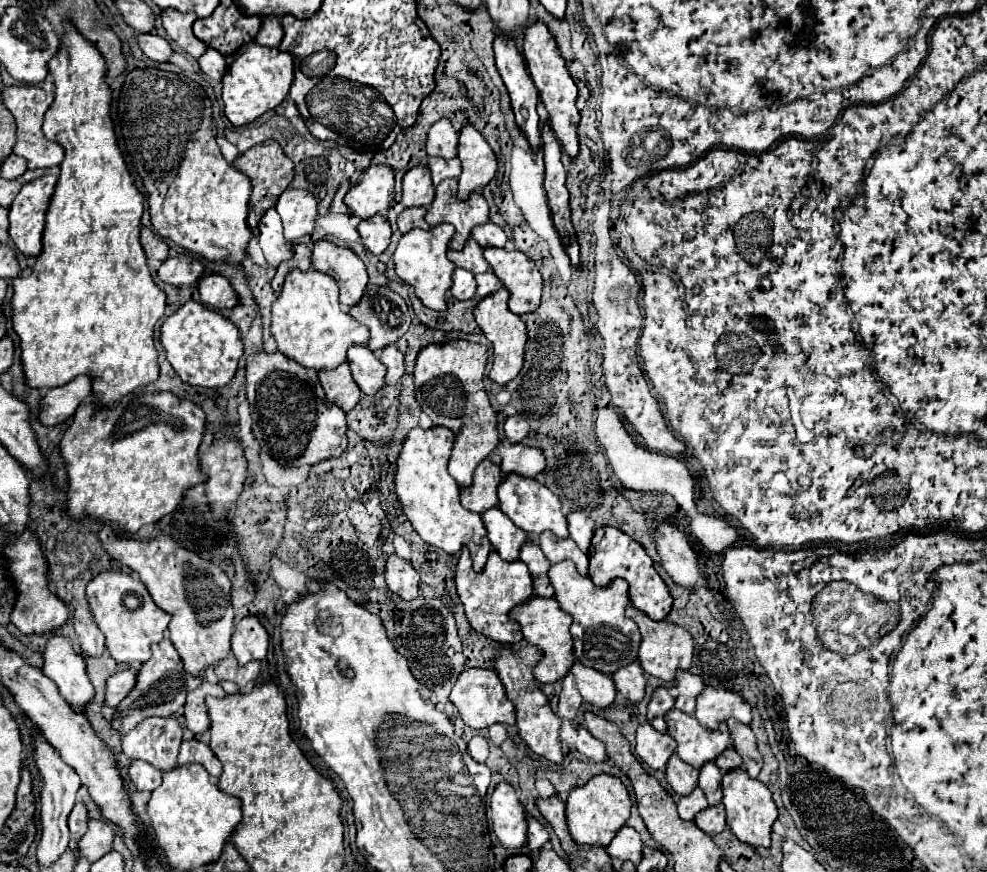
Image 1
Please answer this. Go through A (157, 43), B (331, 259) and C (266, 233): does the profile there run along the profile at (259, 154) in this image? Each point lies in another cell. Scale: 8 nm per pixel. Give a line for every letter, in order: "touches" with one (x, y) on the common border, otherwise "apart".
A: apart
B: apart
C: touches (260, 219)

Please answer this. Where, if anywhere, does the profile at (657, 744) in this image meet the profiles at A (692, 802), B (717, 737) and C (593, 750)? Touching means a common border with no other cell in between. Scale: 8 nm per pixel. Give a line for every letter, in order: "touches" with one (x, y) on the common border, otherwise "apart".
A: apart
B: touches (674, 740)
C: apart

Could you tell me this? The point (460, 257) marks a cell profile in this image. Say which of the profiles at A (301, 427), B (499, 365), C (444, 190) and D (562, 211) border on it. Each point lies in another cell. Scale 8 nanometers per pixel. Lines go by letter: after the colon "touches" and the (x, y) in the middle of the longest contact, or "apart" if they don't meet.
A: apart
B: touches (483, 272)
C: touches (460, 249)
D: apart

